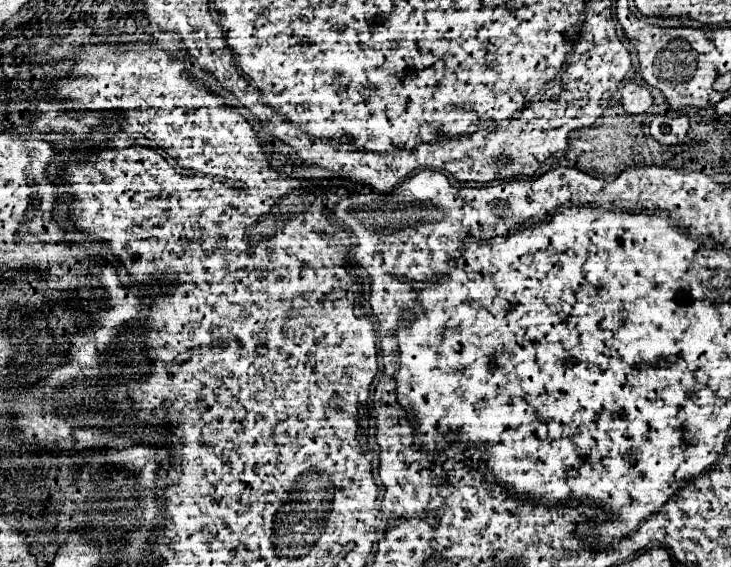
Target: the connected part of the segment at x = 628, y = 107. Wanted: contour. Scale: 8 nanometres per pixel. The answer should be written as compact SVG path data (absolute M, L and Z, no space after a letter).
M627 83L623 87L623 97L621 97L623 109L629 115L639 115L649 111L649 107L653 105L653 97L651 93L643 87L643 85L635 85L635 83Z

